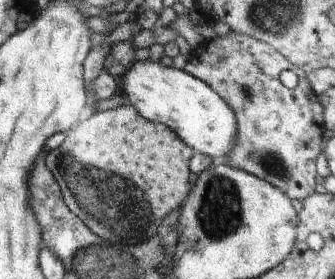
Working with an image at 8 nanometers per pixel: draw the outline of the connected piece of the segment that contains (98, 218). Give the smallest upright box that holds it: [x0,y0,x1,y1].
[42,104,195,244]

